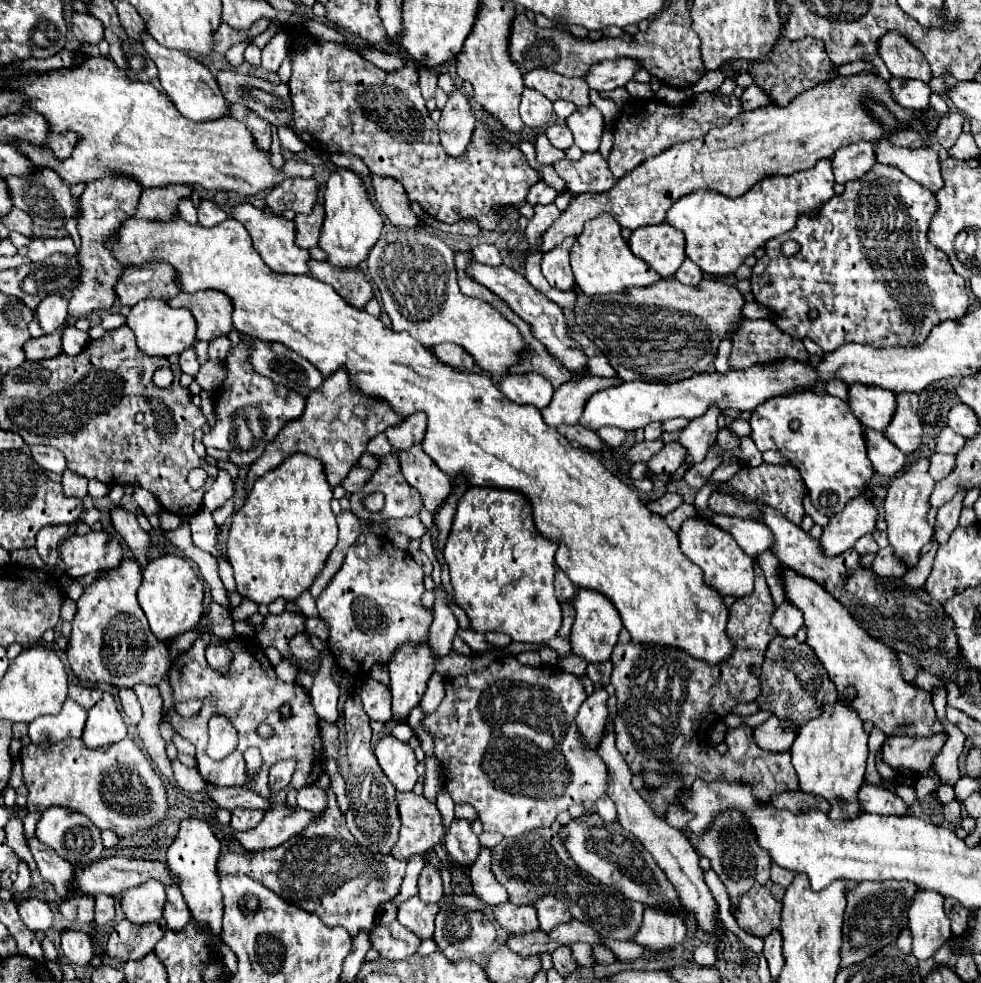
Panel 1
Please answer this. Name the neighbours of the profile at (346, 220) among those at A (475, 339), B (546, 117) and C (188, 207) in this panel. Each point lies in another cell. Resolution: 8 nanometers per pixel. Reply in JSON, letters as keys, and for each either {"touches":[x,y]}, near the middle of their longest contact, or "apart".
{"A":{"touches":[374,243]},"B":"apart","C":"apart"}

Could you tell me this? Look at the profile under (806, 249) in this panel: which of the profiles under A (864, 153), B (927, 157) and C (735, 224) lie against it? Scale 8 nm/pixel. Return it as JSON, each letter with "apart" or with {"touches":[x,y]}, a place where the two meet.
{"A":{"touches":[855,178]},"B":{"touches":[907,176]},"C":{"touches":[797,217]}}

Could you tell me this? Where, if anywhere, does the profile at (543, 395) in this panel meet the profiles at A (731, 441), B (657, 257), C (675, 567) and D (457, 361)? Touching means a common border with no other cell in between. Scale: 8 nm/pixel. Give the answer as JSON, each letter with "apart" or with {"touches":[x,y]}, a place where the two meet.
{"A":"apart","B":"apart","C":{"touches":[517,402]},"D":"apart"}

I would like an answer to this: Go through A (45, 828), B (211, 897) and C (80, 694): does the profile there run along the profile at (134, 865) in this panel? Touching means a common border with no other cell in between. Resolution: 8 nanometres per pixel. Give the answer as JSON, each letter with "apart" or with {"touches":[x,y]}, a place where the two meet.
{"A":{"touches":[95,861]},"B":{"touches":[171,872]},"C":"apart"}

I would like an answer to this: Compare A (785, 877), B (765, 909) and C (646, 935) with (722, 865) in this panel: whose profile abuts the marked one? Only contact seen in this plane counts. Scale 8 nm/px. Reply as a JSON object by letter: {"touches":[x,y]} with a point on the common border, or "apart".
{"A":{"touches":[769,870]},"B":{"touches":[746,891]},"C":"apart"}

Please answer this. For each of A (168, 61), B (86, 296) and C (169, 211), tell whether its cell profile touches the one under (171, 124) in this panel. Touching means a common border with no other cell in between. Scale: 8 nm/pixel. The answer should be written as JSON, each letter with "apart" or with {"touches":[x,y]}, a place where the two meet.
{"A":{"touches":[189,118]},"B":{"touches":[117,176]},"C":{"touches":[169,185]}}

